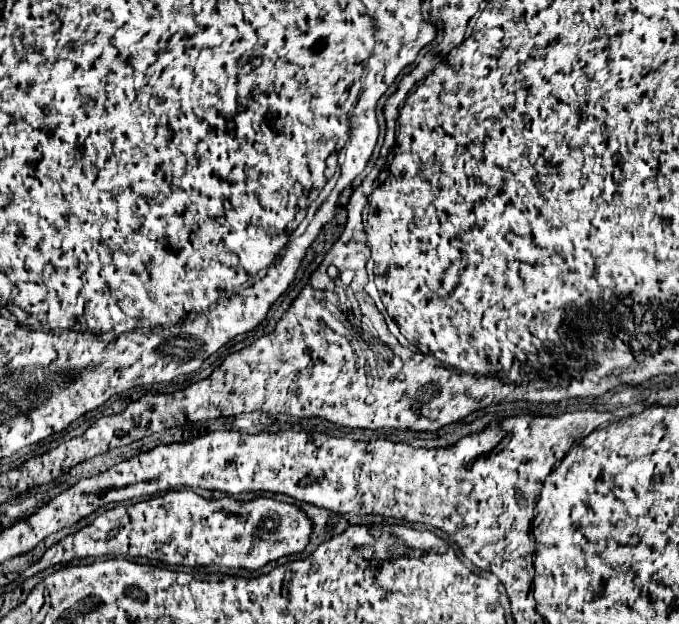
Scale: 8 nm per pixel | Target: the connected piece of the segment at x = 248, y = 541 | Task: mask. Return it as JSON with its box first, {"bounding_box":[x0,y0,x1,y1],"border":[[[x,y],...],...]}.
{"bounding_box":[27,489,311,577],"border":[[[189,489],[167,491],[159,497],[151,497],[151,499],[133,503],[129,507],[117,505],[117,507],[101,513],[91,525],[79,529],[77,533],[67,535],[65,539],[61,539],[53,547],[49,547],[43,553],[43,557],[27,569],[27,577],[35,575],[39,571],[45,571],[49,567],[55,567],[55,565],[67,565],[67,563],[81,559],[81,557],[95,557],[97,559],[97,557],[105,557],[105,555],[143,557],[149,561],[161,561],[165,565],[187,565],[187,567],[223,565],[229,569],[243,567],[243,569],[255,571],[255,569],[267,565],[269,561],[277,561],[281,557],[303,551],[305,545],[309,543],[309,535],[311,535],[311,521],[293,503],[275,501],[269,497],[257,497],[251,501],[235,501],[233,497],[206,499],[189,491]]]}

